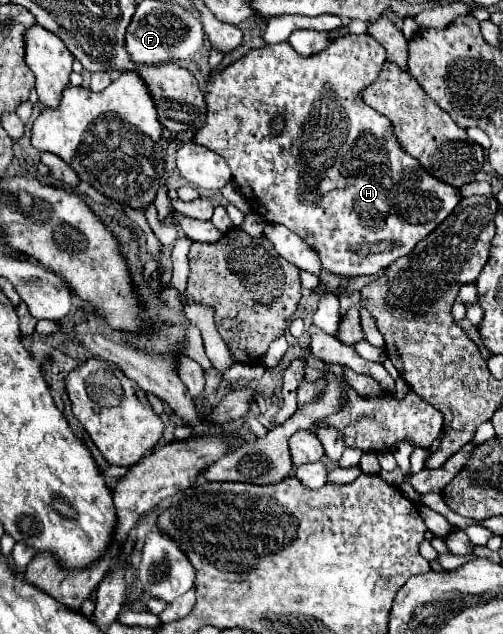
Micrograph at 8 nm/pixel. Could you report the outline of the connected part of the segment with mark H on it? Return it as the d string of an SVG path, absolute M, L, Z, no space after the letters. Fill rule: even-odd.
M353 33L343 37L343 39L333 41L327 49L323 49L321 53L309 55L309 57L299 55L287 43L267 45L267 47L261 47L261 49L251 49L245 57L237 59L235 63L219 69L219 71L213 71L213 77L209 77L207 95L205 95L207 109L209 109L207 111L207 123L201 131L195 133L195 143L203 145L207 149L213 149L215 153L219 153L229 163L233 179L239 183L247 203L253 205L255 213L259 213L265 221L285 225L287 229L291 229L293 233L303 237L319 253L323 269L327 269L335 275L343 275L343 277L381 273L383 269L387 269L387 265L391 261L411 253L411 249L417 245L417 241L427 237L427 233L431 233L431 229L435 229L435 225L439 225L445 217L449 217L449 213L461 201L459 189L443 185L443 181L431 177L419 165L419 161L415 161L415 159L407 157L407 153L403 153L403 147L399 145L399 141L395 141L395 135L391 133L391 125L389 125L387 117L383 117L381 113L375 113L375 109L363 105L363 99L359 97L359 93L361 93L361 89L371 85L371 81L375 81L375 77L379 75L379 69L383 67L383 63L385 63L383 45L379 45L371 35L353 35ZM275 115L287 117L287 125L283 127L281 135L271 135L271 131L269 131L271 119Z

